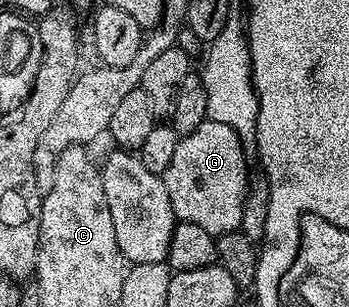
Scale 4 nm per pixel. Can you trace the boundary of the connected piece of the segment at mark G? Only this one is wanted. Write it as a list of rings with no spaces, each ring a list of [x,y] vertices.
[[[206,121],[195,132],[178,137],[175,156],[164,172],[167,196],[180,221],[199,224],[214,236],[240,230],[245,204],[250,197],[247,152],[227,124]]]

